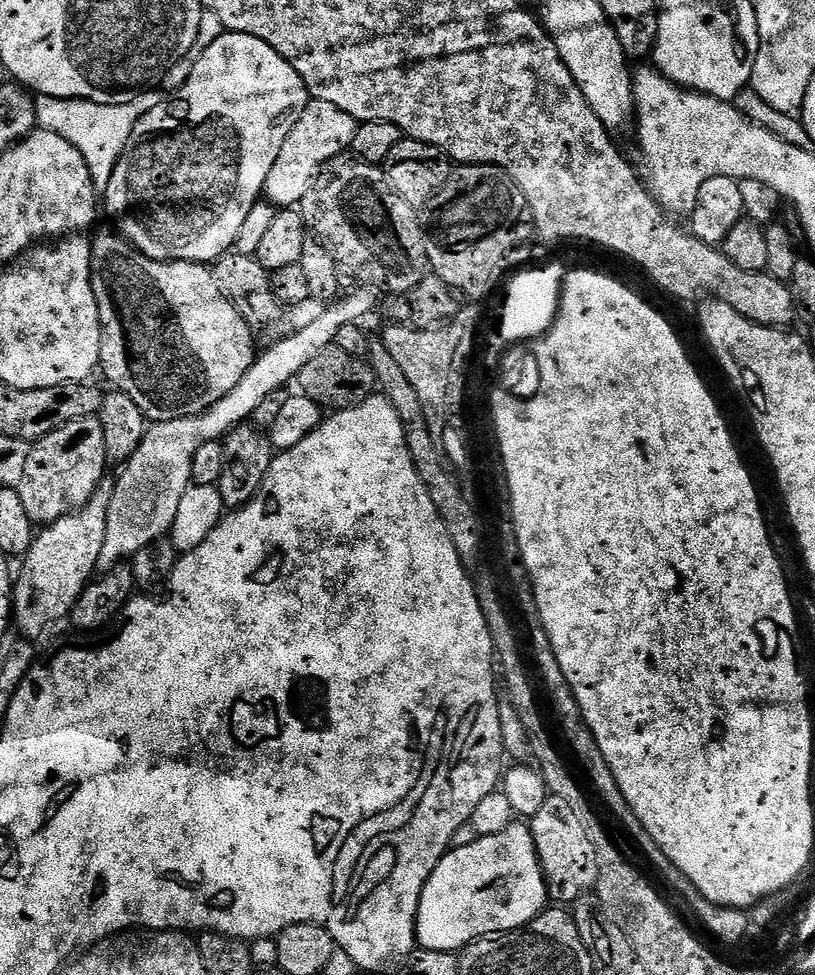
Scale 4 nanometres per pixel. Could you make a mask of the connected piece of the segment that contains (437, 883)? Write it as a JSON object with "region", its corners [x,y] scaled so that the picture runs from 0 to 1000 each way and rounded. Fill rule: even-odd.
{"region":[[[628,843],[615,854],[579,859],[575,866],[546,874],[518,913],[510,938],[510,967],[514,971],[560,976],[594,960],[645,950],[661,935],[667,934],[675,920],[672,910],[667,908],[667,893],[663,891],[663,882],[658,878],[653,851],[647,844],[636,844],[640,845]]]}

